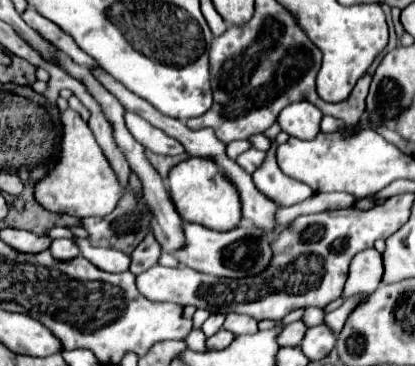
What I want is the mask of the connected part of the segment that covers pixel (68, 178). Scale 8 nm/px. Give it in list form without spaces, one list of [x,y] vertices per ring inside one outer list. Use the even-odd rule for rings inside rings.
[[[71,108],[65,110],[61,116],[61,124],[63,124],[61,156],[55,168],[41,182],[37,182],[35,198],[43,208],[51,212],[71,214],[77,218],[107,216],[109,212],[113,212],[113,208],[123,196],[121,182],[117,180],[109,160],[95,142],[91,128],[81,116],[77,116],[77,112],[73,112]]]

